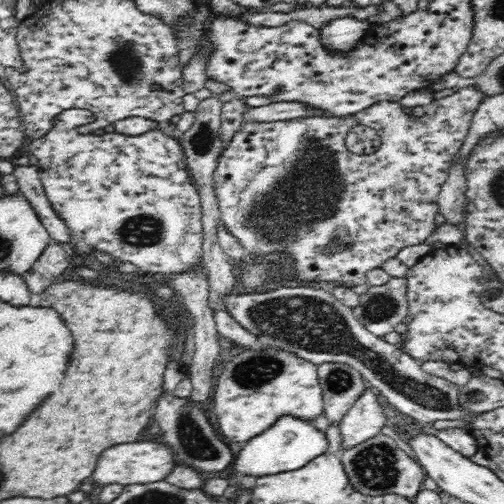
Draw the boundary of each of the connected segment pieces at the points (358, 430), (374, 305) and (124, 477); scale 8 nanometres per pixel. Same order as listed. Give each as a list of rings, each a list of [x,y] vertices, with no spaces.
[[[367,387],[340,420],[338,428],[344,437],[342,450],[381,434],[380,429],[386,424],[388,425],[382,406],[377,401],[377,393]]]
[[[391,277],[382,286],[370,286],[368,292],[359,296],[358,300],[359,304],[353,308],[356,320],[360,321],[366,327],[366,330],[383,338],[394,332],[396,324],[403,322],[408,314],[407,280],[400,277]]]
[[[152,441],[127,442],[104,450],[104,454],[98,460],[96,472],[92,474],[94,480],[90,481],[102,486],[109,484],[123,486],[148,484],[164,480],[174,467],[176,467],[176,456],[166,444]]]

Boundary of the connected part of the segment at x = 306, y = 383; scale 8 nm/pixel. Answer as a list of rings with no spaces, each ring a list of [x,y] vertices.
[[[264,347],[264,350],[246,348],[226,360],[213,396],[220,434],[232,442],[244,444],[268,430],[280,416],[293,416],[312,422],[323,412],[318,366],[275,347]]]

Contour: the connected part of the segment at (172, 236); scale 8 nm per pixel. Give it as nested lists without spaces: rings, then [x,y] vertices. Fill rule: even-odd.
[[[68,109],[62,111],[53,120],[51,129],[42,137],[33,140],[29,145],[28,152],[31,152],[33,156],[33,162],[40,171],[40,180],[44,187],[46,197],[52,205],[52,209],[58,213],[60,218],[66,221],[68,229],[71,235],[69,244],[72,245],[74,251],[80,256],[94,254],[94,252],[104,252],[113,258],[116,258],[120,263],[130,262],[137,266],[140,271],[145,273],[160,273],[164,275],[168,274],[180,274],[188,273],[189,271],[200,271],[205,269],[203,265],[203,224],[202,222],[202,209],[201,200],[189,173],[183,148],[180,146],[178,137],[168,136],[160,129],[150,130],[140,136],[128,136],[120,133],[92,133],[92,134],[80,134],[76,130],[76,126],[90,124],[94,119],[93,113],[86,109]]]

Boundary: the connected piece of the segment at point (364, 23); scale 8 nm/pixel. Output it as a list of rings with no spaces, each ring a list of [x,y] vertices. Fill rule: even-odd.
[[[335,18],[319,31],[321,42],[332,53],[347,53],[362,40],[371,26],[369,19]]]

